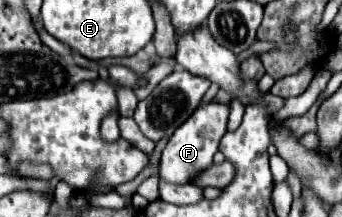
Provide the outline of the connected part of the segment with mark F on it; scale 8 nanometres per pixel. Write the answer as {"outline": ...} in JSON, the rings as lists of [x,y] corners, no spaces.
{"outline":[[[209,102],[207,106],[197,108],[169,138],[167,146],[163,148],[161,154],[161,164],[159,164],[159,178],[169,182],[169,184],[189,184],[193,182],[205,168],[213,164],[213,154],[219,150],[219,140],[227,132],[227,116],[229,116],[229,106],[227,104],[215,104]]]}

